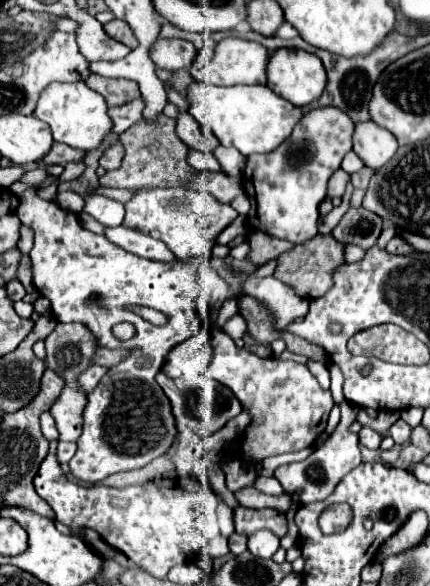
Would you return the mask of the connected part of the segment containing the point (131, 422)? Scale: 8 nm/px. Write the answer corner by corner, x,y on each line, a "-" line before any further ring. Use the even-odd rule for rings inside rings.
26,190
26,192
18,194
18,200
20,200
20,204
16,208
18,218
22,220
22,224
32,226
32,230
36,234
34,248
30,250
34,284
40,290
40,294
52,302
54,316
60,322
82,322
84,326
88,326
100,348
110,348
110,350
132,348
130,354
120,364
112,366
106,372
106,376
92,390
92,394
88,394
88,402
82,410
82,420
84,420
82,422
82,436
78,438
76,454
68,462
70,470
78,480
84,480
90,484
102,482
102,478
108,478
110,474
116,474
116,472
138,470
142,466
146,466
150,460
154,460
156,456
166,454
168,446
172,446
174,436
176,436
176,424
174,424
174,418
170,412
170,402
168,402
166,394
162,392
162,388
154,380
154,376
160,372
160,368
173,380
194,378
198,382
202,382
202,380
204,382
216,382
208,380
203,375
213,356
213,349
210,344
212,323
207,329
203,324
210,315
211,299
205,297
205,292
200,292
202,290
200,285
203,281
200,280
197,269
198,261
204,260
204,258
200,258
200,256
187,258
187,260
176,258
172,262
144,260
136,254
130,254
122,248
114,246
104,236
84,230
74,212
62,210
60,206
56,206
48,200
42,200
36,190
-
128,306
156,308
168,316
168,322
164,326
154,326
154,324
146,322
142,316
128,312
126,310
-
118,322
130,322
136,328
136,334
134,334
134,338
130,338
126,342
112,338
110,346
106,346
106,330
112,330
112,326

